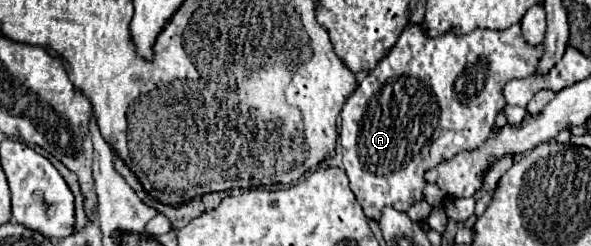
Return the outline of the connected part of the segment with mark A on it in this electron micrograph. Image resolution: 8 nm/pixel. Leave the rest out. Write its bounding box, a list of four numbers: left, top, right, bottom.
[341,24,543,220]

